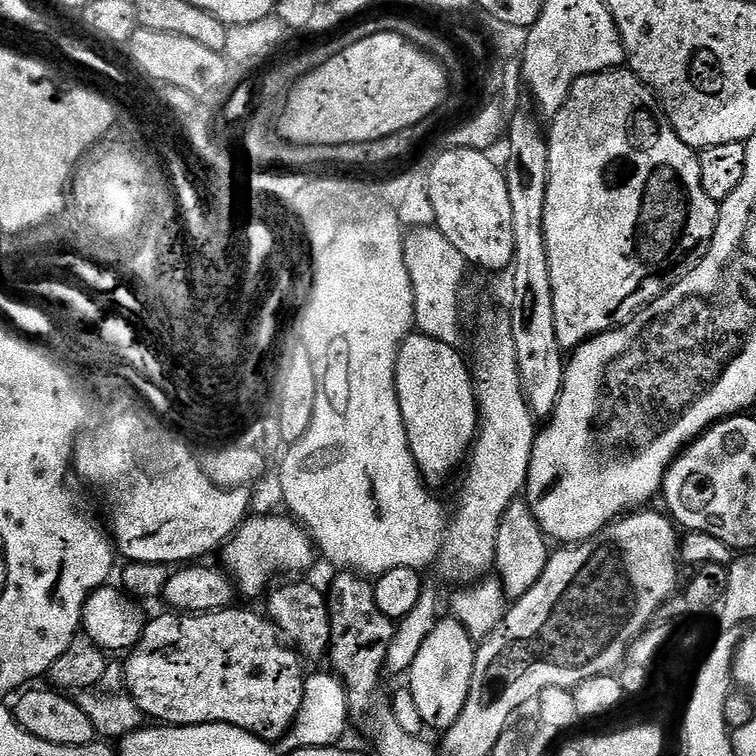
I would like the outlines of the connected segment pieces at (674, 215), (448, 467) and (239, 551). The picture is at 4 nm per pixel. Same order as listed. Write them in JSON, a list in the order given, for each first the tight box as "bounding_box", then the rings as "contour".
[{"bounding_box":[544,67,720,350],"contour":[[[627,67],[610,68],[606,72],[595,72],[589,76],[578,78],[572,83],[572,89],[568,95],[568,100],[562,106],[562,110],[557,116],[551,117],[549,127],[546,132],[548,142],[548,181],[546,182],[546,204],[544,210],[544,238],[546,240],[546,258],[550,264],[550,290],[554,296],[554,330],[558,336],[558,342],[561,349],[575,350],[580,345],[585,344],[587,340],[591,340],[593,336],[600,336],[603,332],[609,331],[613,326],[625,324],[627,320],[631,320],[633,316],[637,316],[647,304],[654,302],[666,290],[670,290],[673,284],[677,284],[681,278],[690,270],[694,270],[694,266],[698,266],[698,262],[702,262],[702,258],[708,252],[710,242],[714,238],[714,230],[716,229],[716,220],[720,216],[720,210],[717,201],[710,198],[710,194],[706,194],[706,190],[702,190],[702,170],[700,169],[700,158],[697,149],[686,146],[686,142],[682,142],[682,138],[678,138],[678,134],[668,123],[657,99],[653,96],[651,90],[642,83],[639,78],[631,72]]]},{"bounding_box":[396,334,480,485],"contour":[[[421,334],[408,336],[400,343],[400,353],[396,363],[396,393],[398,406],[402,410],[402,422],[408,431],[408,445],[414,462],[418,466],[425,485],[440,484],[460,463],[465,463],[470,449],[477,438],[480,410],[477,407],[477,391],[473,369],[469,361],[460,357],[461,349],[446,342]]]},{"bounding_box":[223,515,318,597],"contour":[[[249,515],[244,523],[236,529],[232,539],[223,545],[223,571],[234,581],[239,595],[263,597],[273,583],[272,576],[279,572],[304,574],[304,571],[318,560],[318,549],[312,542],[304,525],[291,515],[255,516]]]}]

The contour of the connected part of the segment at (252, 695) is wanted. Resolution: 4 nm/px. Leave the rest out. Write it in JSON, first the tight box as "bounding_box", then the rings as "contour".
{"bounding_box":[123,606,306,742],"contour":[[[229,606],[221,608],[219,612],[201,612],[199,614],[167,614],[160,616],[157,620],[149,619],[144,626],[144,634],[135,647],[127,653],[128,660],[123,661],[124,666],[124,686],[127,695],[132,697],[132,701],[143,710],[145,717],[154,719],[164,726],[183,726],[186,724],[229,724],[235,728],[246,730],[258,738],[269,742],[283,741],[292,729],[292,724],[296,720],[298,710],[302,706],[304,697],[304,682],[306,679],[305,665],[302,663],[300,654],[294,651],[282,639],[279,632],[272,627],[271,620],[260,616],[256,612],[247,612],[244,608]]]}

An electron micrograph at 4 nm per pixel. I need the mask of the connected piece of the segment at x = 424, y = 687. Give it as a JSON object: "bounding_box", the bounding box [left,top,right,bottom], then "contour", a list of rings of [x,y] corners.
{"bounding_box":[406,618,477,730],"contour":[[[454,618],[441,619],[430,630],[418,658],[406,673],[406,686],[414,694],[414,703],[422,713],[422,722],[429,729],[447,730],[454,726],[466,698],[470,694],[470,678],[474,674],[477,645],[470,633]]]}

